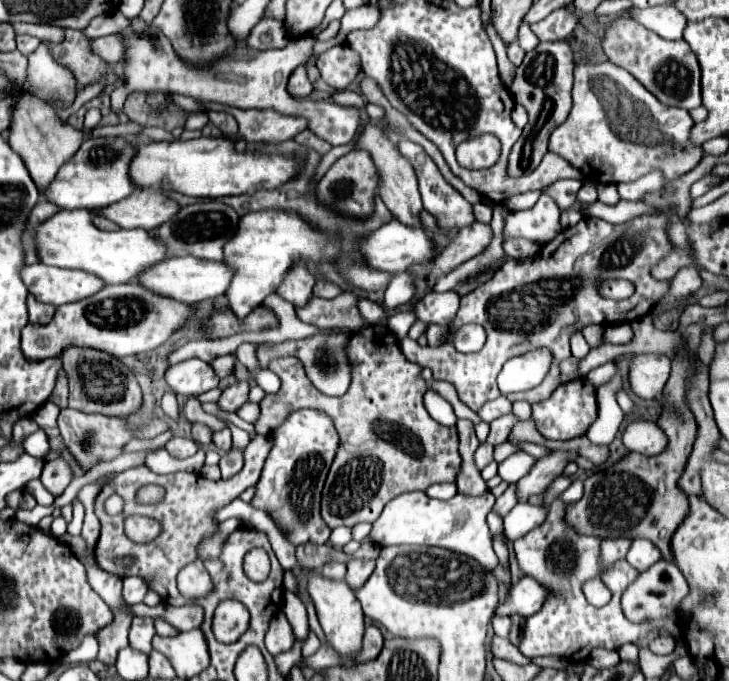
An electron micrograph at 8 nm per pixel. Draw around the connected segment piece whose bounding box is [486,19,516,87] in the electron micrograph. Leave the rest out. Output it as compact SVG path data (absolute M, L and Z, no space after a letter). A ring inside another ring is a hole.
M488 19L486 33L488 33L490 41L492 41L492 47L496 54L499 75L503 78L501 82L505 86L510 87L515 76L516 67L508 59L506 45L504 45L504 41L500 39L500 35L496 33L496 29L494 29L494 25L492 25L492 19Z

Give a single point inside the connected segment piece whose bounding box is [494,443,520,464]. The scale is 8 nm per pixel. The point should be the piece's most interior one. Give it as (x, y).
(503, 451)

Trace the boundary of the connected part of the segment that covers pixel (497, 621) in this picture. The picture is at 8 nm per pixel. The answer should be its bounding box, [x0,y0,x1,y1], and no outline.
[492,617,512,637]

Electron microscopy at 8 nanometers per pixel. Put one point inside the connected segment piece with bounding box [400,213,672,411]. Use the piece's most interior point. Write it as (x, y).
(539, 301)

